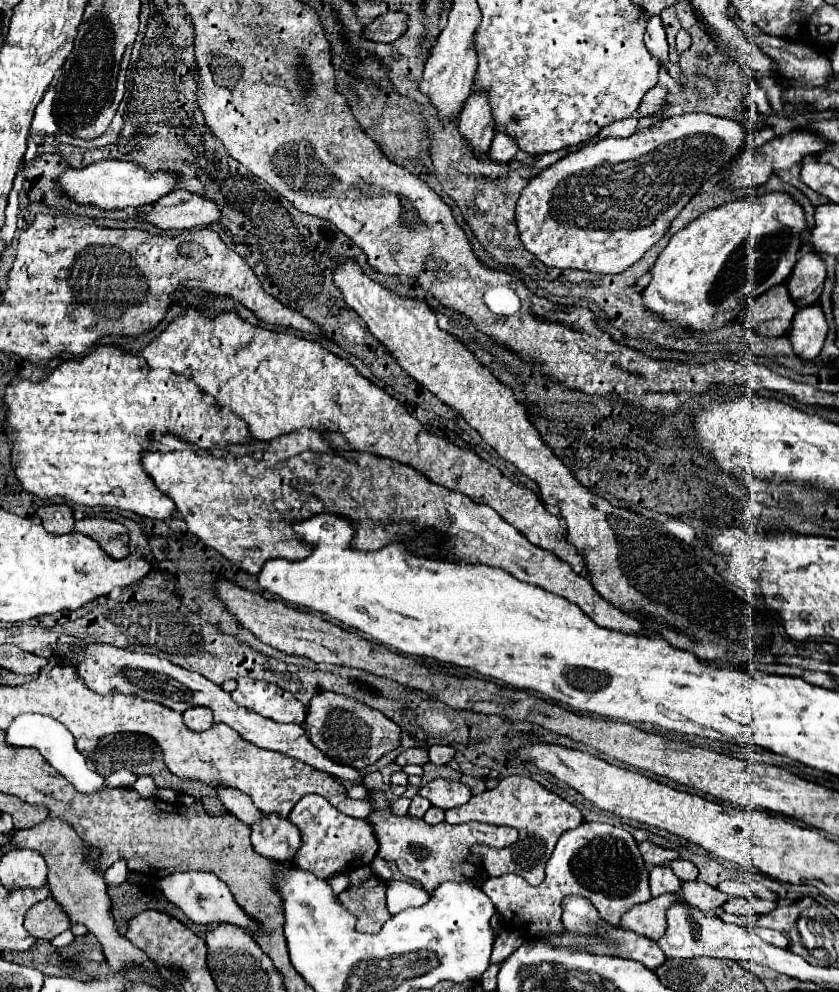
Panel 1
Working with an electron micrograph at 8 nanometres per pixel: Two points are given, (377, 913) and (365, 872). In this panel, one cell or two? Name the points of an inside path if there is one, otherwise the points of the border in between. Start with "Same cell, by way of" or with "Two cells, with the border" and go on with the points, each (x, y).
Two cells, with the border (346, 890), (362, 888), (362, 886), (366, 884), (368, 880), (371, 880), (371, 877), (376, 877), (377, 875)

